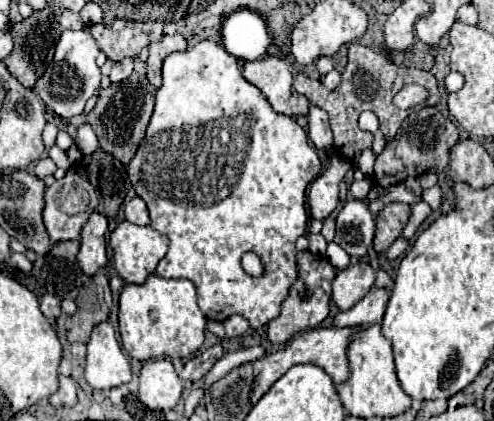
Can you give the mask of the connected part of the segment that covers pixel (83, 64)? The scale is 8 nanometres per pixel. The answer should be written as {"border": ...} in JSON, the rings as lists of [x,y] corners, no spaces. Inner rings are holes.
{"border":[[[63,30],[61,38],[57,42],[57,48],[55,48],[53,64],[49,64],[49,68],[45,70],[41,80],[37,80],[37,84],[35,84],[35,92],[41,96],[41,100],[61,118],[69,120],[77,114],[83,114],[87,100],[99,88],[101,72],[95,64],[97,54],[99,54],[99,48],[91,34],[87,34],[85,30],[77,30],[77,32]]]}

